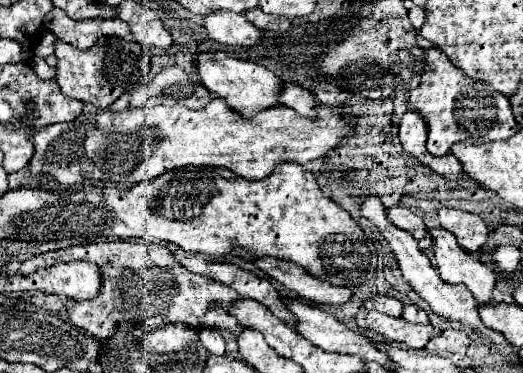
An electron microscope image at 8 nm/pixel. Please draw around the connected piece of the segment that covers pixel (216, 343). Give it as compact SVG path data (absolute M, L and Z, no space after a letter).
M203 328L201 330L201 344L215 356L223 356L225 354L225 340L223 340L219 330Z

